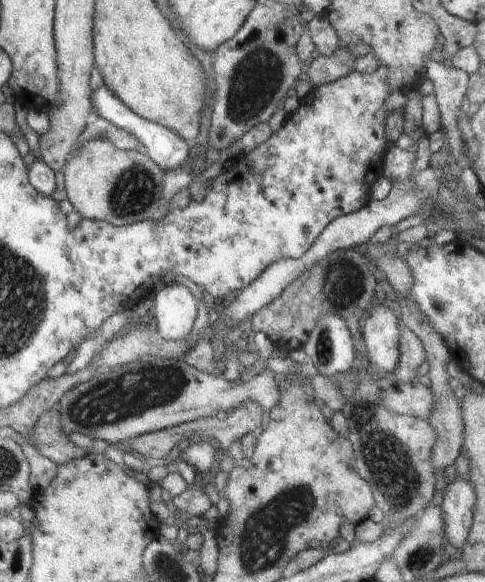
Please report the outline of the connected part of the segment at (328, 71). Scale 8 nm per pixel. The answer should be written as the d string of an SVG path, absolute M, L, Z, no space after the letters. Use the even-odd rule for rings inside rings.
M341 46L332 55L318 55L305 68L304 77L312 82L313 88L332 83L349 75L353 69L353 57Z

